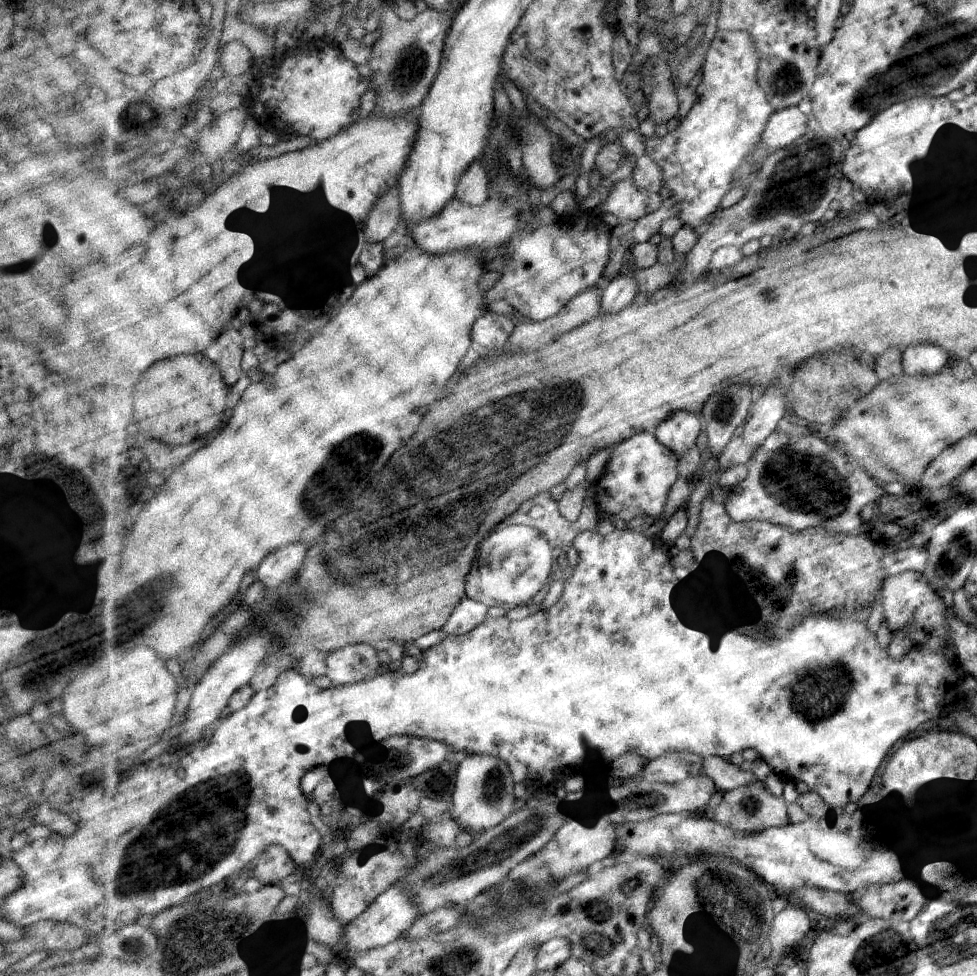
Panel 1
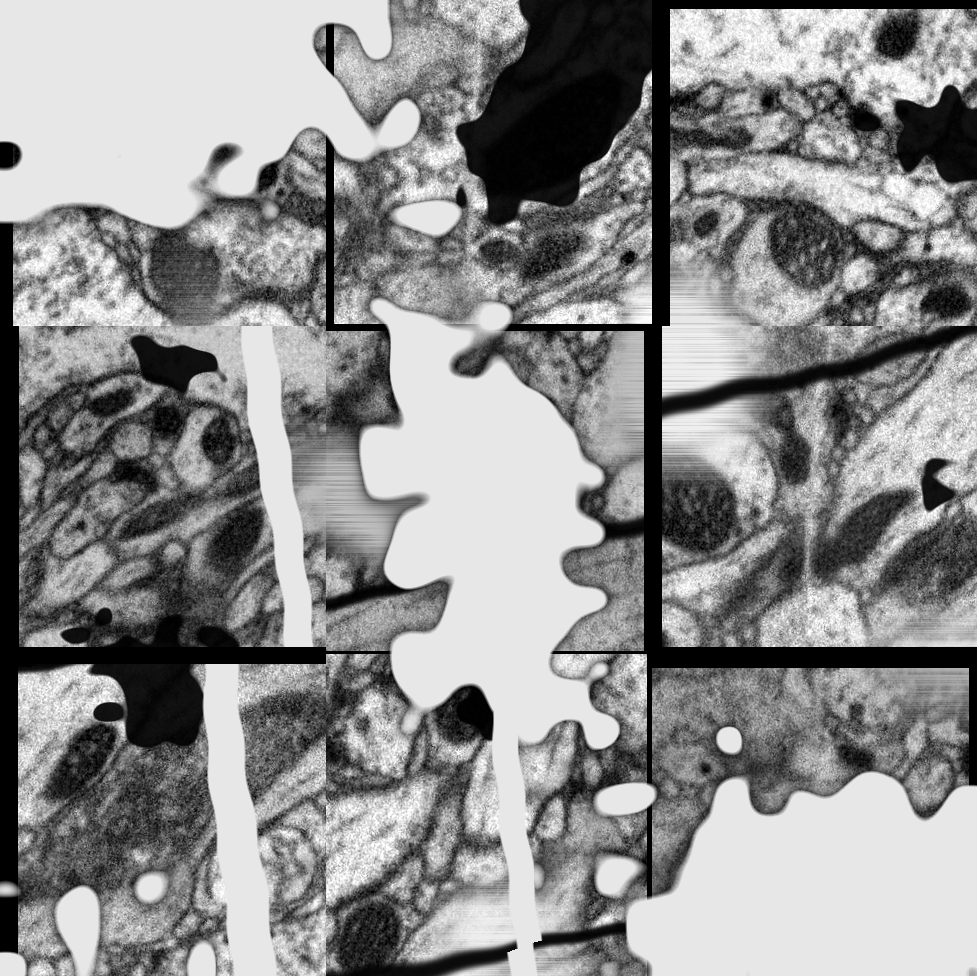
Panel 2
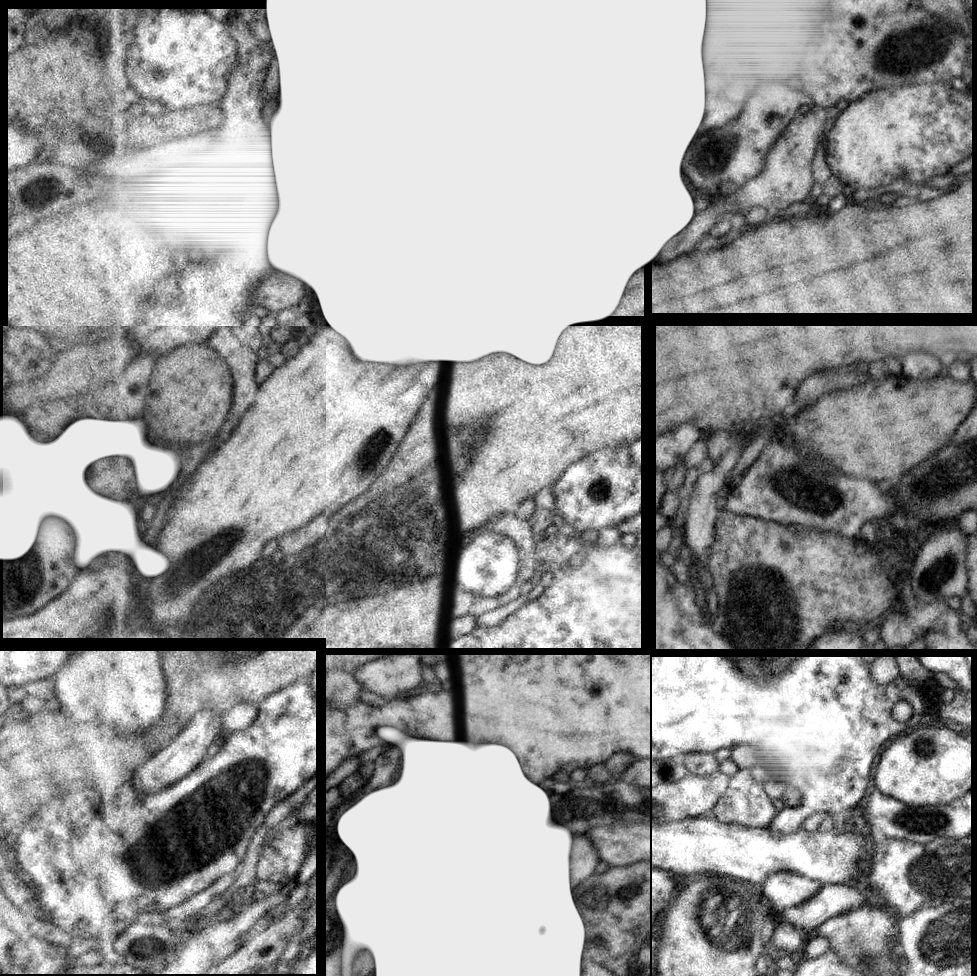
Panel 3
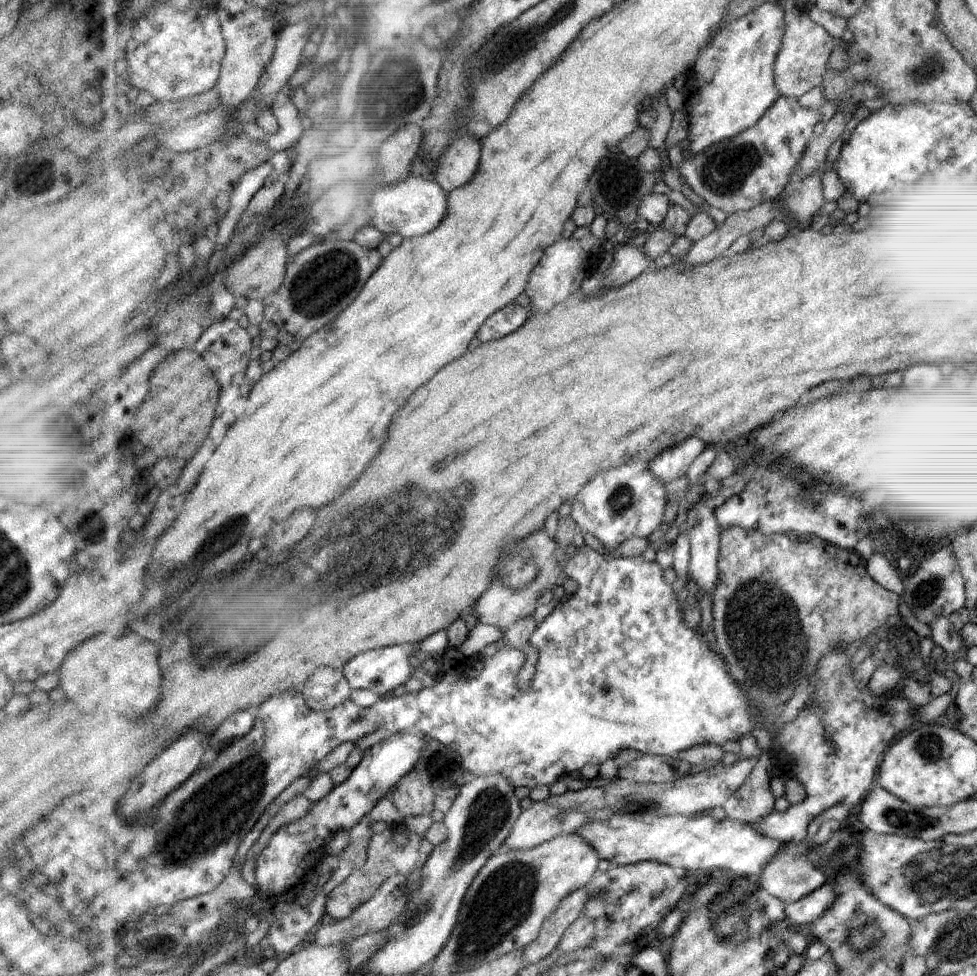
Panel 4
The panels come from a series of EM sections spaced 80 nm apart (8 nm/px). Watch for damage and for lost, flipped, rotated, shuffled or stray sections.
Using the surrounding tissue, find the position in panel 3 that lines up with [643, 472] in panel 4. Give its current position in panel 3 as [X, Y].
[621, 468]

